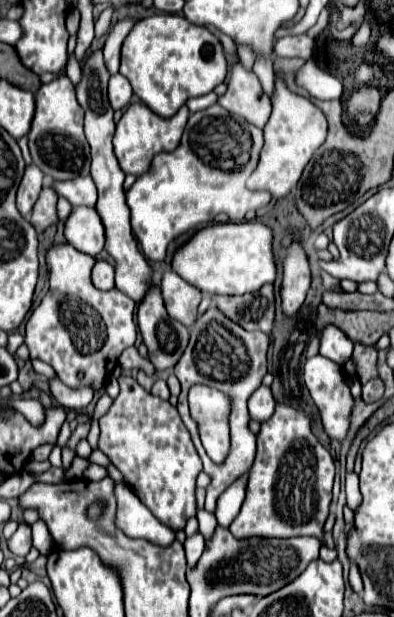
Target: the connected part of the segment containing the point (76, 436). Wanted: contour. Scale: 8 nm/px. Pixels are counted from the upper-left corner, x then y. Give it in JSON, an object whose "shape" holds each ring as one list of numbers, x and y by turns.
{"shape":[[90,419,85,424,79,424,73,432,71,432,71,436,69,436,69,440,67,440,67,444,65,444,65,448,71,448,71,450,75,450,77,448,77,444,83,440,83,438,87,438,87,435,91,428,92,419]]}

